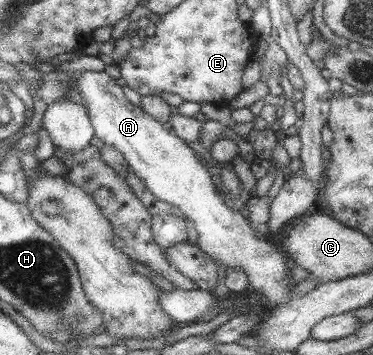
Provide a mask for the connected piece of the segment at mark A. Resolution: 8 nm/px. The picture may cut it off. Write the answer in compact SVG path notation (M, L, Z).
M82 71L74 74L74 80L86 104L93 136L100 139L103 145L119 151L129 169L134 171L138 179L142 179L146 189L158 201L170 203L183 217L192 221L198 235L198 249L218 266L226 267L226 271L240 271L247 278L247 291L261 300L265 310L270 311L288 301L297 283L291 279L284 255L268 242L266 236L256 236L239 210L234 211L226 205L216 190L218 183L214 173L198 162L187 142L165 129L140 106L130 104L116 80L103 71Z

